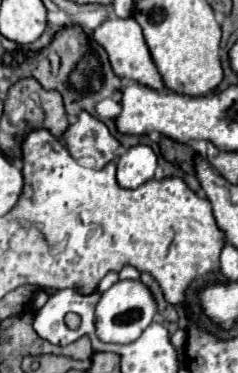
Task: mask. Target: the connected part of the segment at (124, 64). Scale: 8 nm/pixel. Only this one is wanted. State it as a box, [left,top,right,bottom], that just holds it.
[94,17,164,89]

